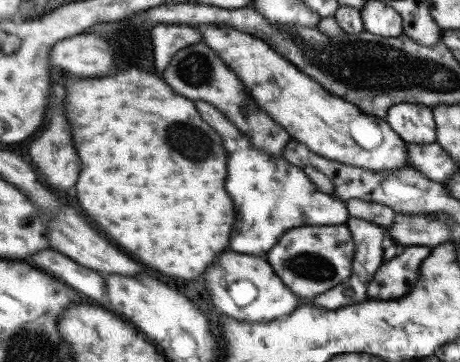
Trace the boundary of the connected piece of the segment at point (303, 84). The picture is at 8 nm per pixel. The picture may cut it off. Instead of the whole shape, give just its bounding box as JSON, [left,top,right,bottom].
[196,25,410,172]

